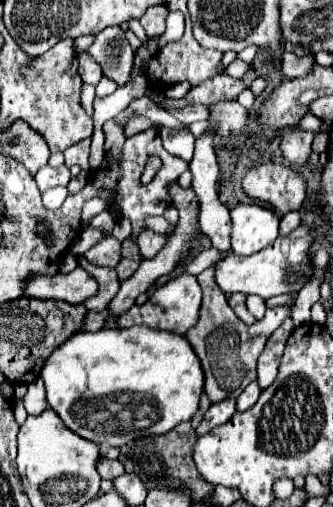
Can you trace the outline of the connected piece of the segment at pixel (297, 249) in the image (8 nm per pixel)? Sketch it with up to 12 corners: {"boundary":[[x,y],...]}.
{"boundary":[[306,226],[252,254],[222,258],[216,284],[298,294],[312,268]]}

